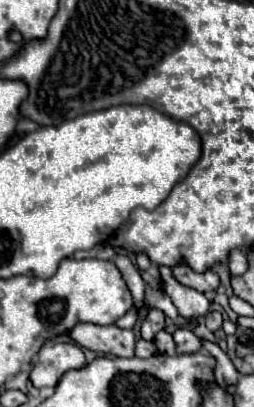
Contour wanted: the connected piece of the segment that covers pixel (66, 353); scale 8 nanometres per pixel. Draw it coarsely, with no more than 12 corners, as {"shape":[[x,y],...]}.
{"shape":[[49,342],[31,370],[35,388],[53,388],[85,366],[73,342]]}

